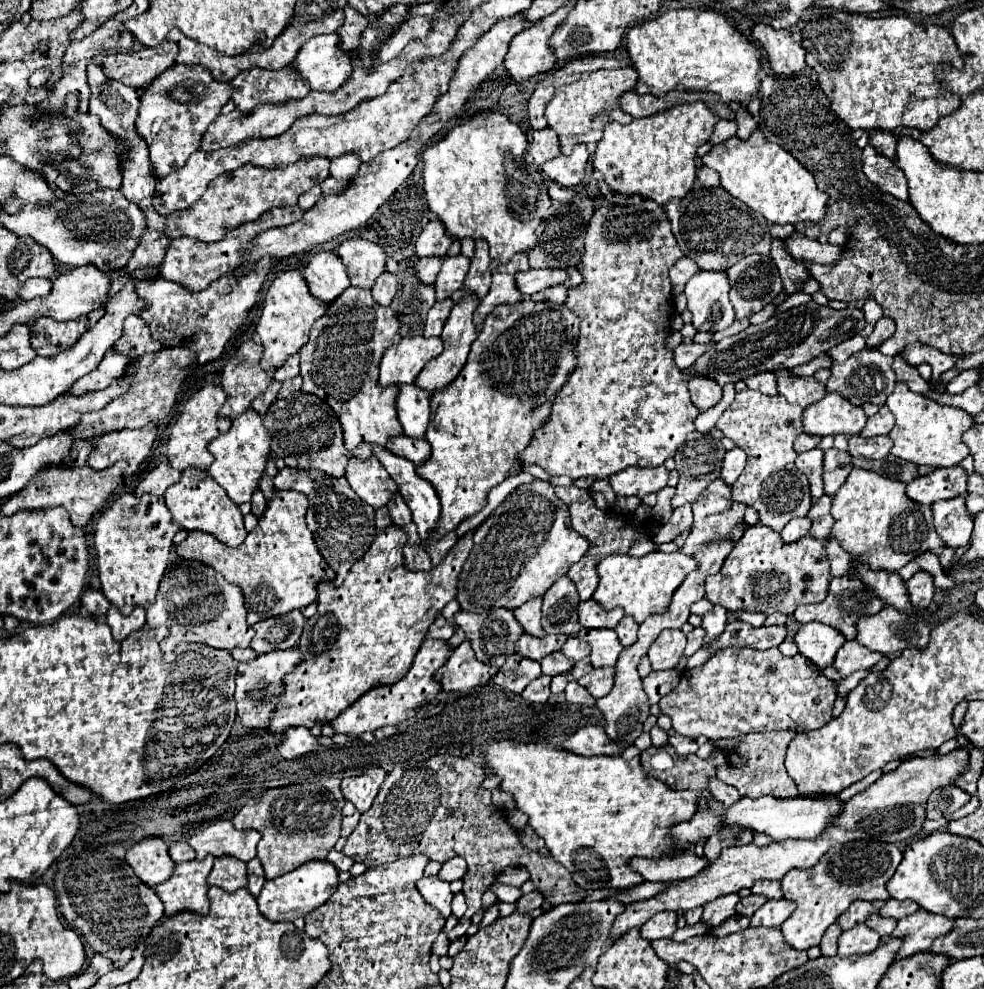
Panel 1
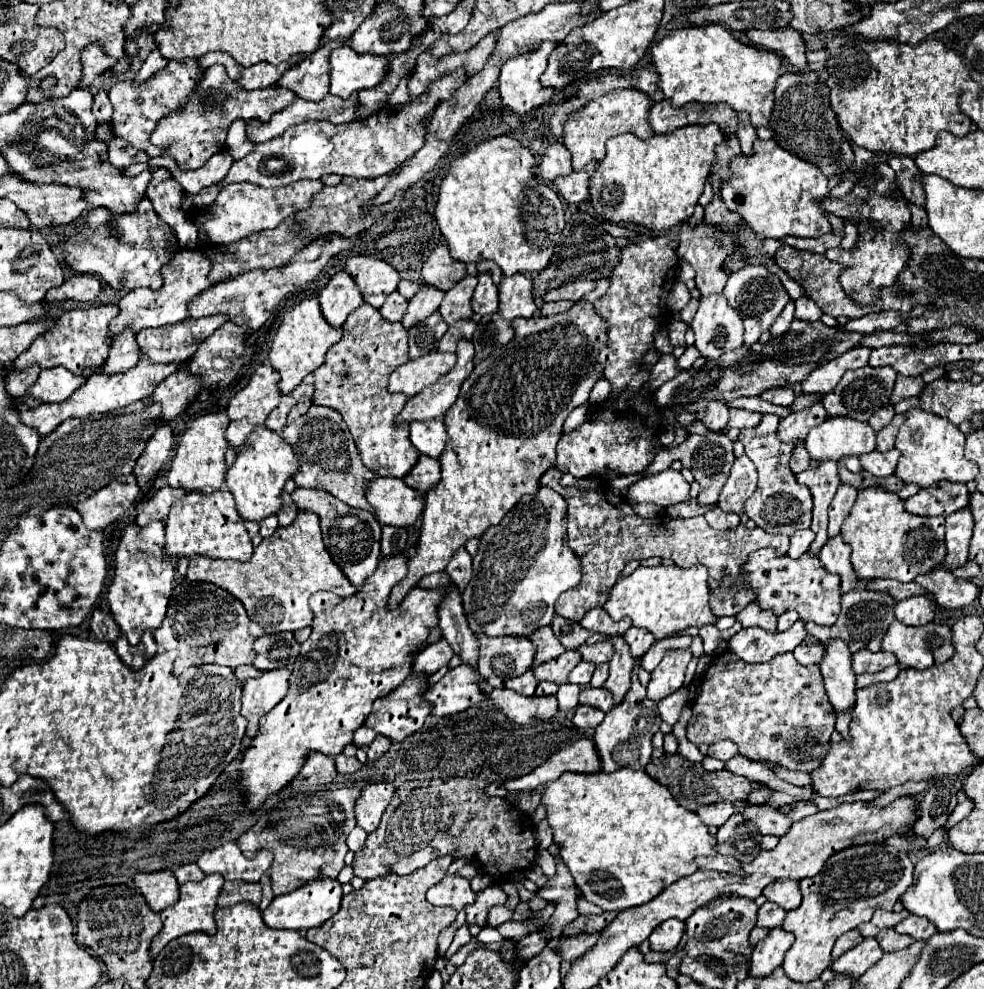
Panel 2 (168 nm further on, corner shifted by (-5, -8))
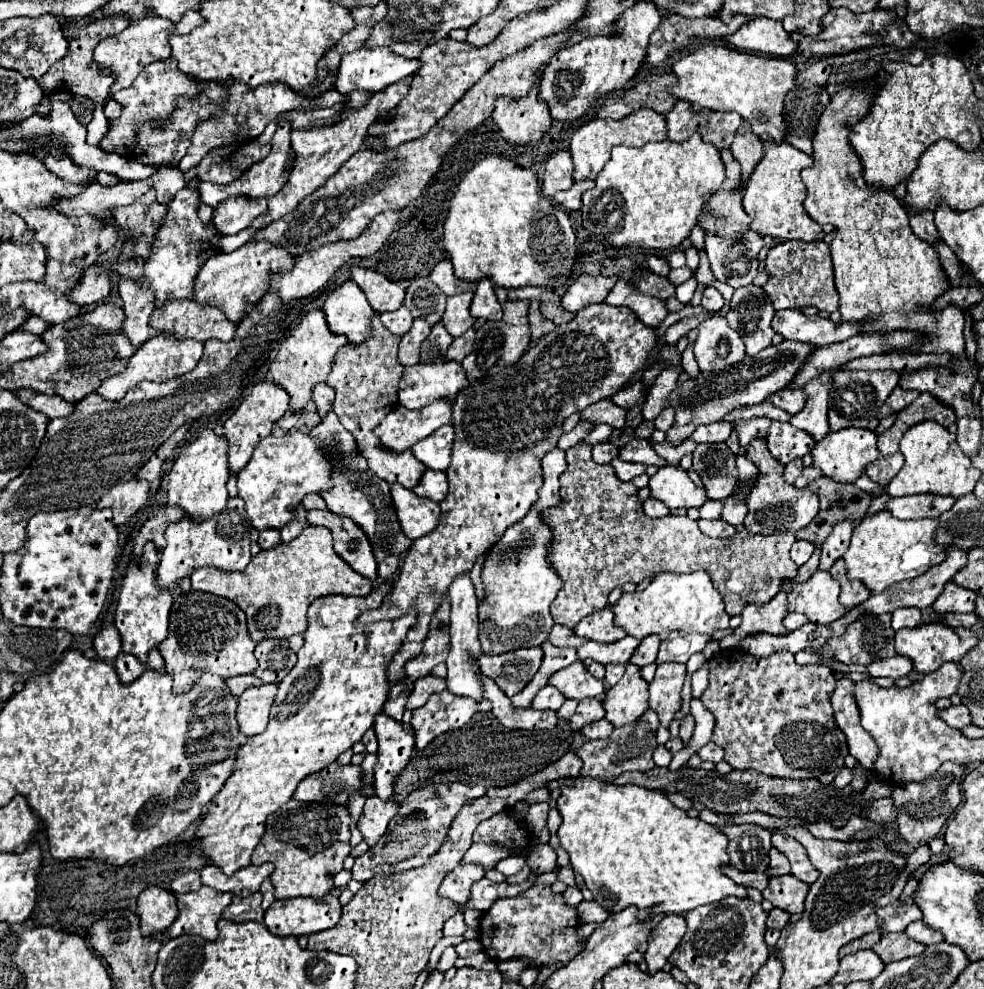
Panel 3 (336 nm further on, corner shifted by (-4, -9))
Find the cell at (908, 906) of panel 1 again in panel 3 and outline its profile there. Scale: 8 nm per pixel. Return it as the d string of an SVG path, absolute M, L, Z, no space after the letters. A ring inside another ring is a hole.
M914 921L906 927L906 935L918 943L924 943L924 945L932 945L932 943L938 943L942 941L942 933L940 931L934 931L932 927L924 925L922 921Z

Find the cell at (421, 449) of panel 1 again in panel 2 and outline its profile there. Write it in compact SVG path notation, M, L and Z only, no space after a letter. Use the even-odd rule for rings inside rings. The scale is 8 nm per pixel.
M419 458L415 470L411 470L411 474L407 474L407 478L403 478L403 482L419 492L429 492L433 486L437 486L441 480L441 472L439 472L439 460L431 460L431 458Z

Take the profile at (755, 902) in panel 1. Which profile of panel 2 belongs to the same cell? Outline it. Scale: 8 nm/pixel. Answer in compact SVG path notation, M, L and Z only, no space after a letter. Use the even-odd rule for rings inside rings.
M765 902L761 908L759 908L759 918L757 918L757 926L763 926L763 928L777 928L783 924L783 918L785 918L785 910L773 902Z

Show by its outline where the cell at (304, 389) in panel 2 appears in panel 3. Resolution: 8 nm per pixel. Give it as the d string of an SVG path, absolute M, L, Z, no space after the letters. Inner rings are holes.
M318 383L318 387L314 387L312 391L312 401L316 403L316 413L324 417L324 413L330 411L330 405L334 401L334 391L326 383Z

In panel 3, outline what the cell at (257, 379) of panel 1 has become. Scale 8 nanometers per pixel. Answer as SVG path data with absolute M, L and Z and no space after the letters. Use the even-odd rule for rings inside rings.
M260 381L252 387L252 393L238 405L238 409L234 409L232 417L224 423L224 437L228 439L228 461L232 473L238 473L248 463L256 443L270 433L274 421L278 421L286 411L288 411L288 395L284 387L280 387L274 381Z

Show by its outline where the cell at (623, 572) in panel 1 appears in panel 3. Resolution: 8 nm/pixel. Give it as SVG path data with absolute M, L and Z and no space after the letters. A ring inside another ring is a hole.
M706 571L694 573L658 573L644 591L622 593L622 597L610 605L614 613L614 623L624 627L628 635L642 639L646 635L660 635L666 639L670 631L684 631L684 633L704 633L710 635L716 629L728 629L728 613L724 611L722 595L714 589Z

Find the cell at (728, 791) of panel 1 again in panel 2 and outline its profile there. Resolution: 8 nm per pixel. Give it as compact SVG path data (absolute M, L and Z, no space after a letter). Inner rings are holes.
M749 806L749 808L743 808L741 814L747 816L747 820L755 822L761 834L773 834L777 838L785 836L793 824L789 816L781 814L771 806Z

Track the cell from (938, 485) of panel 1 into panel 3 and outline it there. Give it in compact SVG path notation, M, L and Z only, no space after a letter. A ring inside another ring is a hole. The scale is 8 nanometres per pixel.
M912 495L912 497L894 497L888 501L886 509L896 519L924 519L924 517L940 517L956 503L956 499L944 495Z

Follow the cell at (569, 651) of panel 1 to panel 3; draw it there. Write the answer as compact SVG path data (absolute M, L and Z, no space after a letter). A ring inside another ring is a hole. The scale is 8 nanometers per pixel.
M626 635L620 641L614 643L598 643L598 641L588 641L582 647L578 647L578 657L584 659L594 659L602 665L608 663L628 663L632 651L638 647L638 639Z

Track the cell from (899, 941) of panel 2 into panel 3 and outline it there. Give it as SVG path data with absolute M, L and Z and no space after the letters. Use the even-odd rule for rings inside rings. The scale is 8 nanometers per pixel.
M886 933L872 949L884 963L894 963L912 955L920 955L926 947L918 941L908 939L904 933Z

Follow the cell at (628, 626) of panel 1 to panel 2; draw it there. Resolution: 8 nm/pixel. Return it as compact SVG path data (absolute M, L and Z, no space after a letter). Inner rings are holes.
M629 628L627 634L623 636L625 642L631 648L633 658L643 658L643 654L651 648L651 644L655 642L653 634L649 630L639 630L639 628Z

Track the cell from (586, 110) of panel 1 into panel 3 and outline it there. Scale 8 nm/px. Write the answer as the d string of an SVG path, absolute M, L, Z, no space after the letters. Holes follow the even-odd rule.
M638 109L630 113L624 119L612 121L612 119L592 119L584 123L570 141L570 153L574 159L574 179L596 179L596 175L602 171L606 161L610 159L610 149L614 145L626 145L626 147L642 147L650 141L664 141L666 139L666 119L650 109Z

